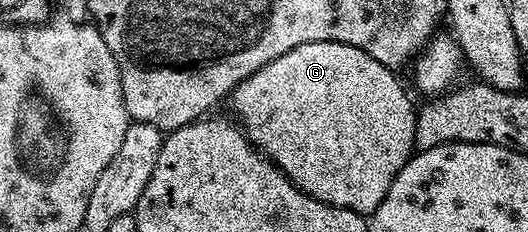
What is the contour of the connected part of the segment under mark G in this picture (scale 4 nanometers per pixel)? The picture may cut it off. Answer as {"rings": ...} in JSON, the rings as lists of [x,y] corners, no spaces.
{"rings":[[[315,41],[302,43],[302,47],[294,47],[294,51],[286,51],[286,55],[278,55],[278,59],[254,71],[254,75],[238,83],[238,87],[232,90],[230,102],[232,101],[232,109],[237,113],[235,116],[244,132],[247,133],[249,141],[261,150],[264,156],[269,157],[291,179],[293,185],[298,186],[306,195],[327,205],[349,209],[361,215],[371,215],[380,206],[382,199],[386,199],[386,191],[390,191],[390,183],[394,183],[398,171],[402,171],[402,167],[412,156],[416,144],[417,106],[412,105],[407,91],[400,86],[400,81],[396,77],[399,76],[393,70],[387,69],[385,65],[378,63],[378,59],[366,55],[366,51],[358,47],[350,47],[346,43],[337,41]]]}

